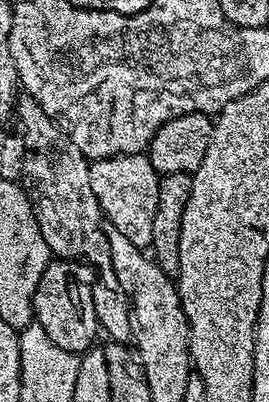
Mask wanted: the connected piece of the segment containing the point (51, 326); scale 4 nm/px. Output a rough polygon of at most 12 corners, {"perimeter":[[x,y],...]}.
{"perimeter":[[56,258],[32,295],[35,323],[62,350],[93,347],[94,272]]}

